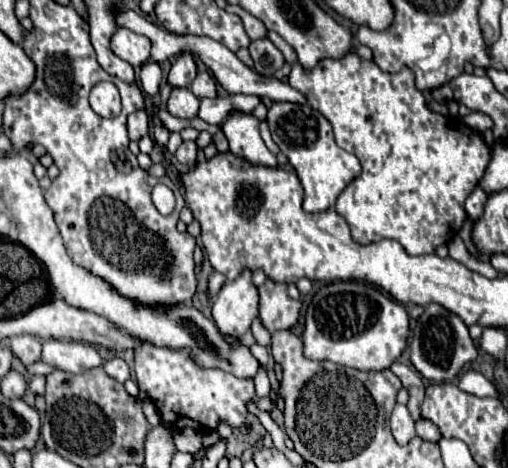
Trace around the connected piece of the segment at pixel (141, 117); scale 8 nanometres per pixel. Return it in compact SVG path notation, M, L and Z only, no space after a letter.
M138 110L138 112L130 114L130 118L128 118L128 136L130 136L130 140L138 142L148 132L150 132L150 118L148 118L146 110Z

